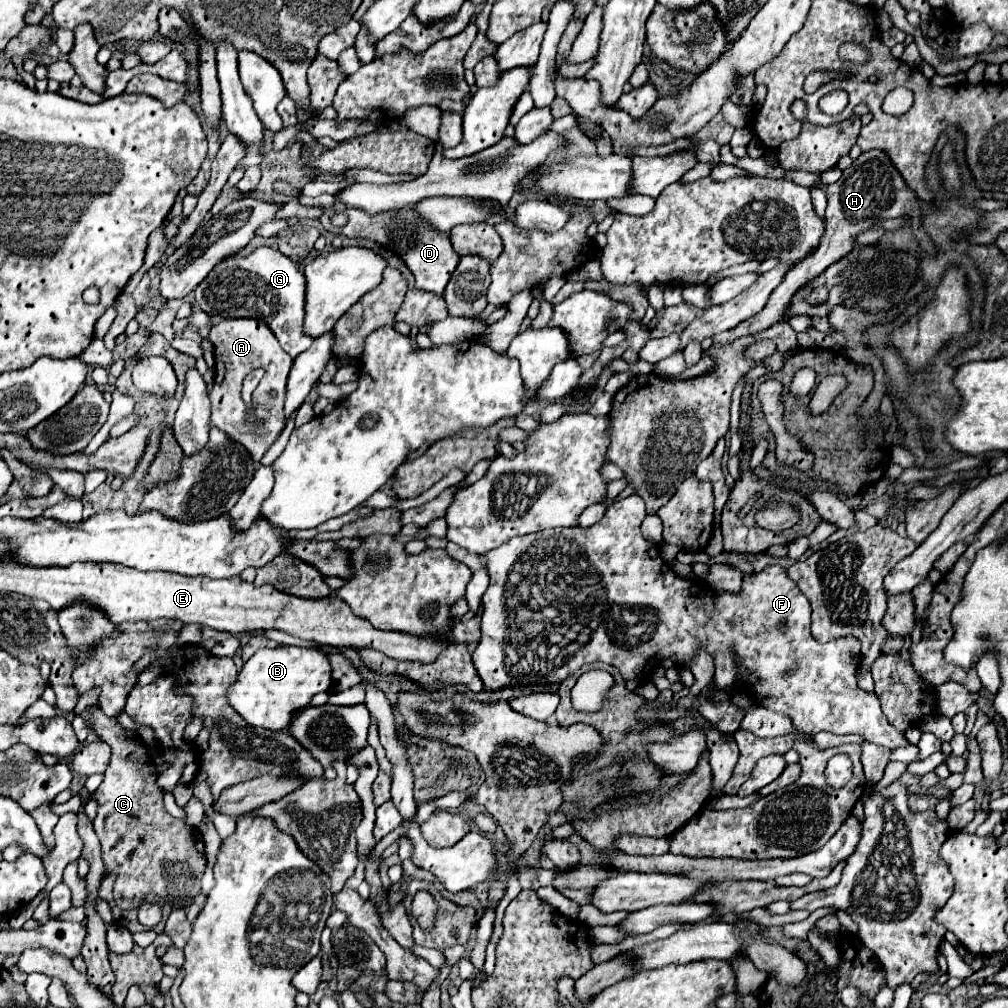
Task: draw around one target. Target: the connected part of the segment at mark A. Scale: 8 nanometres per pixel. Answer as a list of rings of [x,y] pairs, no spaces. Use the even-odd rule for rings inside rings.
[[[225,318],[211,326],[209,338],[215,346],[215,386],[209,392],[211,398],[211,424],[215,424],[225,434],[231,434],[237,442],[243,442],[251,456],[255,458],[255,464],[259,466],[261,456],[267,452],[267,448],[279,438],[283,426],[283,394],[285,394],[285,382],[287,382],[287,370],[291,370],[291,356],[279,346],[279,340],[267,328],[267,324],[253,320],[253,318]],[[263,368],[263,384],[253,394],[253,408],[255,418],[261,422],[261,426],[247,424],[247,406],[241,400],[241,384],[243,378],[255,370]]]

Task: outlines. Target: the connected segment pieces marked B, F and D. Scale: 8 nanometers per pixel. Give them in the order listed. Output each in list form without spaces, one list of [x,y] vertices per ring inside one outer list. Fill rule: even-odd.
[[[279,646],[275,650],[257,650],[243,666],[237,682],[227,690],[227,700],[233,710],[251,726],[267,728],[273,732],[287,730],[295,714],[311,704],[317,692],[325,692],[331,686],[331,666],[323,650]]]
[[[633,494],[625,499],[617,500],[613,503],[613,506],[607,508],[605,516],[601,522],[593,524],[591,528],[571,528],[571,530],[543,530],[543,532],[535,532],[535,534],[527,534],[527,536],[517,536],[517,538],[511,538],[509,542],[505,542],[503,546],[499,548],[493,548],[489,550],[487,554],[469,554],[467,550],[463,550],[461,546],[455,546],[453,542],[447,544],[447,554],[451,554],[451,558],[467,564],[469,568],[471,566],[479,566],[479,568],[485,568],[487,574],[489,574],[489,588],[485,590],[483,594],[483,618],[481,618],[481,642],[477,646],[477,650],[473,652],[473,666],[479,674],[479,678],[483,680],[483,690],[487,692],[495,692],[495,690],[501,690],[505,686],[533,686],[533,684],[561,684],[565,678],[569,678],[575,670],[579,670],[583,664],[587,662],[595,662],[595,660],[601,660],[601,662],[607,662],[611,666],[615,666],[625,684],[627,684],[627,690],[635,690],[647,676],[649,672],[665,658],[671,658],[675,656],[675,662],[679,666],[689,666],[689,660],[691,656],[695,654],[697,648],[707,648],[707,652],[713,656],[715,664],[715,672],[713,682],[717,688],[731,688],[731,686],[737,686],[741,684],[743,690],[749,688],[749,694],[753,698],[753,702],[757,702],[759,706],[763,708],[769,708],[769,710],[775,710],[775,712],[783,712],[787,714],[793,722],[795,722],[795,728],[803,730],[803,732],[809,732],[809,734],[817,734],[821,730],[827,730],[827,732],[833,732],[833,734],[859,734],[865,742],[873,742],[873,744],[879,744],[879,746],[885,746],[885,748],[899,748],[899,746],[907,746],[907,738],[905,734],[899,734],[895,728],[889,726],[887,718],[883,716],[881,712],[881,706],[877,702],[877,698],[865,690],[861,690],[857,686],[857,680],[855,680],[855,674],[857,674],[857,668],[859,668],[859,662],[861,662],[861,642],[853,636],[843,636],[843,638],[837,638],[833,642],[827,642],[827,644],[821,644],[817,640],[813,640],[811,636],[811,604],[809,600],[803,596],[803,592],[795,586],[795,582],[787,576],[785,568],[781,566],[767,566],[763,572],[759,574],[749,574],[743,578],[743,590],[739,594],[729,594],[729,592],[715,592],[711,594],[711,588],[707,586],[707,582],[693,582],[693,580],[685,580],[685,578],[679,578],[669,564],[663,562],[663,558],[659,556],[659,548],[651,542],[647,542],[643,536],[641,536],[641,526],[643,520],[645,520],[647,512],[645,512],[645,504],[643,500],[636,494]],[[731,648],[737,650],[739,658],[741,658],[741,666],[735,666],[735,660],[733,660],[733,654],[731,654]]]
[[[335,198],[335,206],[333,208],[323,208],[323,216],[319,218],[319,222],[323,224],[323,228],[327,232],[333,234],[343,234],[347,238],[365,238],[365,240],[373,240],[383,248],[393,250],[395,254],[399,254],[405,262],[405,266],[413,272],[415,276],[415,286],[433,294],[443,294],[451,272],[455,270],[455,266],[459,264],[459,254],[453,250],[449,234],[447,232],[439,232],[433,226],[425,228],[423,226],[423,218],[411,210],[411,208],[401,208],[401,210],[387,210],[387,212],[379,212],[379,214],[369,214],[361,208],[349,208],[345,206],[339,198]],[[335,212],[347,212],[349,214],[349,224],[343,228],[335,228],[329,218]]]

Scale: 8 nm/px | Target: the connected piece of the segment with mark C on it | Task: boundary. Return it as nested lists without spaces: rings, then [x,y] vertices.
[[[99,706],[93,708],[89,726],[99,740],[111,746],[109,768],[103,774],[101,786],[93,792],[93,800],[97,800],[93,828],[101,840],[103,862],[117,874],[113,886],[115,904],[121,910],[133,910],[149,894],[155,894],[161,902],[173,904],[173,908],[191,906],[201,890],[201,876],[207,868],[201,834],[165,810],[153,758],[137,732],[125,730],[117,718],[105,716]]]

